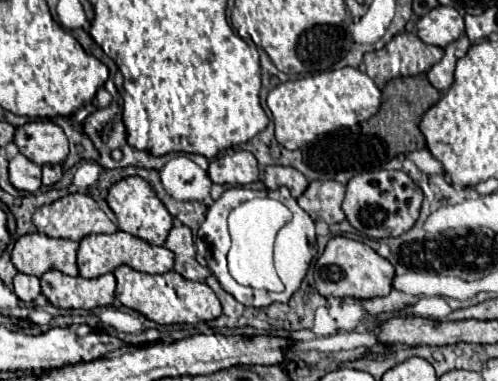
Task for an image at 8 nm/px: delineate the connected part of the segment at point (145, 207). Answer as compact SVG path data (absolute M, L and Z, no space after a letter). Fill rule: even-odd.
M129 176L129 178L119 180L117 184L111 186L111 190L107 194L107 204L113 210L113 214L117 216L119 228L123 232L129 232L149 244L157 244L157 246L165 244L167 234L173 226L173 218L167 212L167 208L163 206L163 202L157 198L153 188L149 186L149 182L145 182L139 176Z

